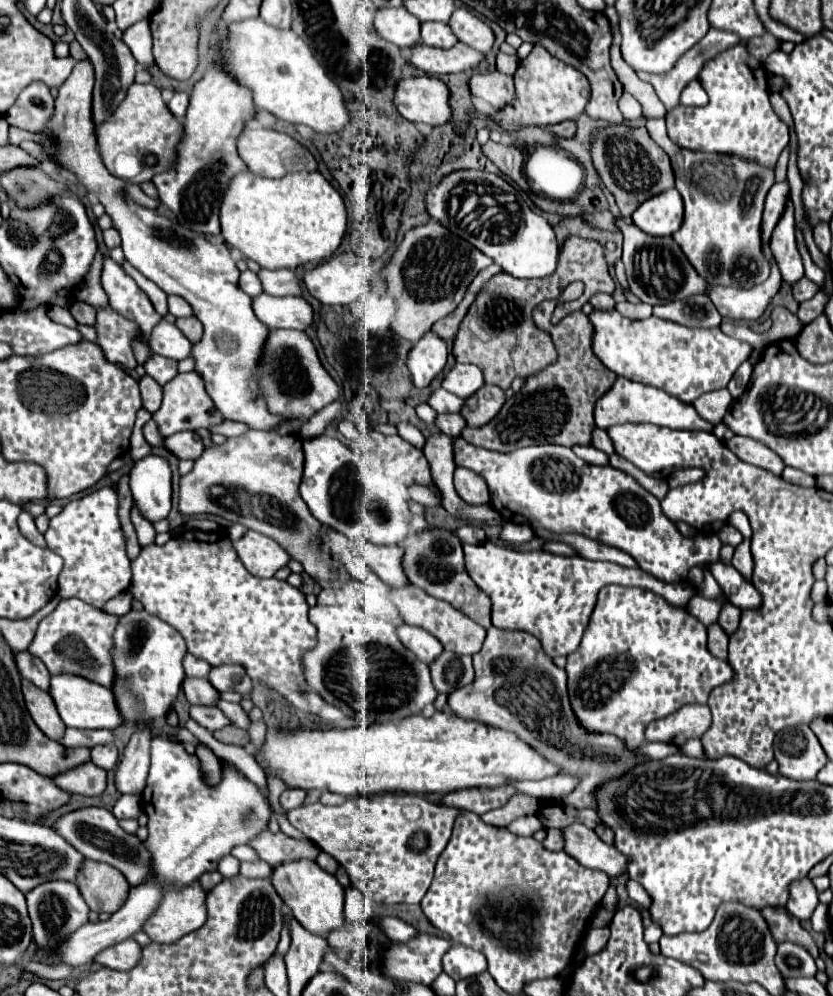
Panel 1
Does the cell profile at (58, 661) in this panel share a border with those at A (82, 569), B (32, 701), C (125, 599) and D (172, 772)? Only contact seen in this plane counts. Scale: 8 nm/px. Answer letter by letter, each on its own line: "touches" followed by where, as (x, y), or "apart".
A: touches (83, 602)
B: apart
C: touches (111, 612)
D: apart

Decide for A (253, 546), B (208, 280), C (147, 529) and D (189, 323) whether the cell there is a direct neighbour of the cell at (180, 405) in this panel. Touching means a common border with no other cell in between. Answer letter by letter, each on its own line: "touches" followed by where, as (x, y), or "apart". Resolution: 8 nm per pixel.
A: apart
B: touches (208, 394)
C: apart
D: apart

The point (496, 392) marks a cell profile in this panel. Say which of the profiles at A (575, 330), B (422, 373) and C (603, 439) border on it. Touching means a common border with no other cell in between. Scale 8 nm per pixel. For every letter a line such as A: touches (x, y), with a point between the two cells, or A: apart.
A: touches (491, 420)
B: apart
C: apart

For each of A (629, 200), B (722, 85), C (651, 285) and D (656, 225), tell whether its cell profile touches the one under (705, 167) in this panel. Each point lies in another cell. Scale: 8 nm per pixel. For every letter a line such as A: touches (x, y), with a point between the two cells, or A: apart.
A: touches (664, 152)
B: touches (712, 152)
C: touches (688, 260)
D: touches (683, 209)

